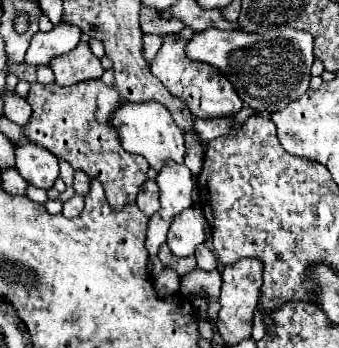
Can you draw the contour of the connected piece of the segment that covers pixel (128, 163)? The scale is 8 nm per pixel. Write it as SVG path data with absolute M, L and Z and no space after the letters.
M83 80L65 88L59 84L31 84L27 102L33 108L31 122L25 126L27 140L65 158L75 170L99 178L113 210L123 210L125 206L135 204L135 198L147 180L149 164L143 156L123 150L119 130L109 124L111 116L121 106L115 86L107 86L101 80Z

